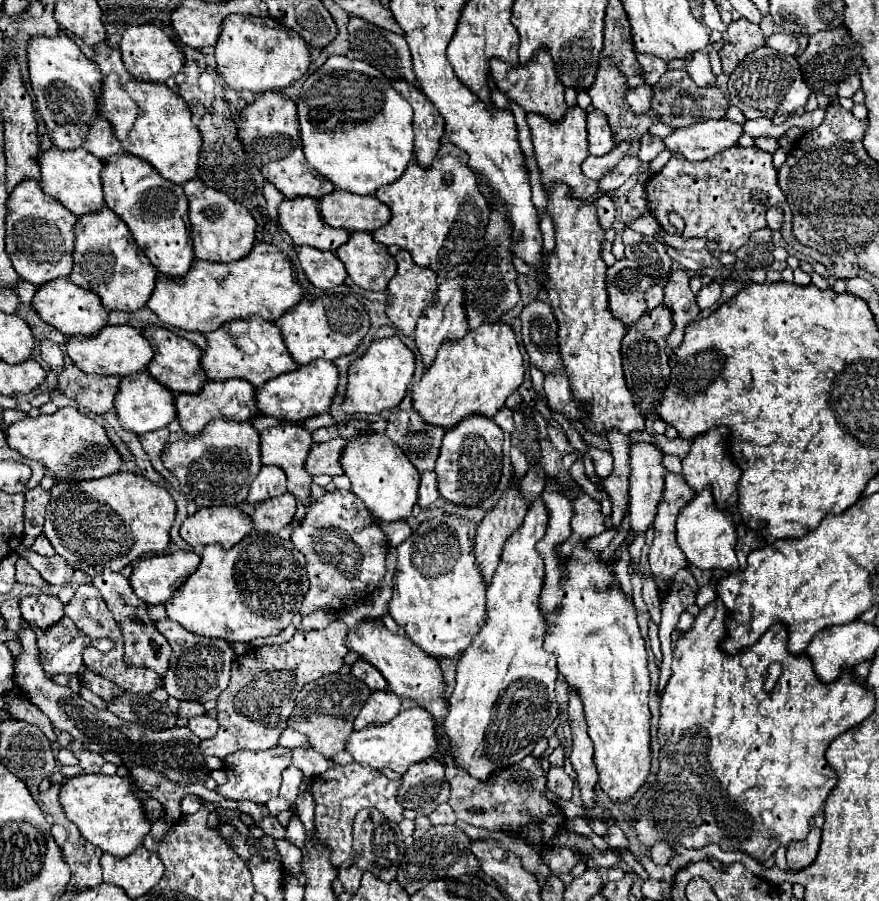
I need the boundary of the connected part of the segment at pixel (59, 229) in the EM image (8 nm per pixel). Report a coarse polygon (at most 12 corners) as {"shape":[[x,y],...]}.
{"shape":[[38,180],[10,194],[6,252],[34,286],[70,276],[76,216]]}

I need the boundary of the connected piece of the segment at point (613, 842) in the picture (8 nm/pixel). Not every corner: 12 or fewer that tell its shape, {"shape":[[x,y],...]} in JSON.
{"shape":[[608,826],[604,840],[616,852],[630,852],[624,832],[618,826]]}

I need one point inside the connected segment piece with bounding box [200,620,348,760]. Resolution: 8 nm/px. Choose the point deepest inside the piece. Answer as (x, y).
(252, 712)

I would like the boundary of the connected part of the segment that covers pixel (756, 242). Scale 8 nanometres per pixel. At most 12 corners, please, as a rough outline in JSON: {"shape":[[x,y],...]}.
{"shape":[[772,230],[750,234],[728,280],[764,284],[774,262]]}

